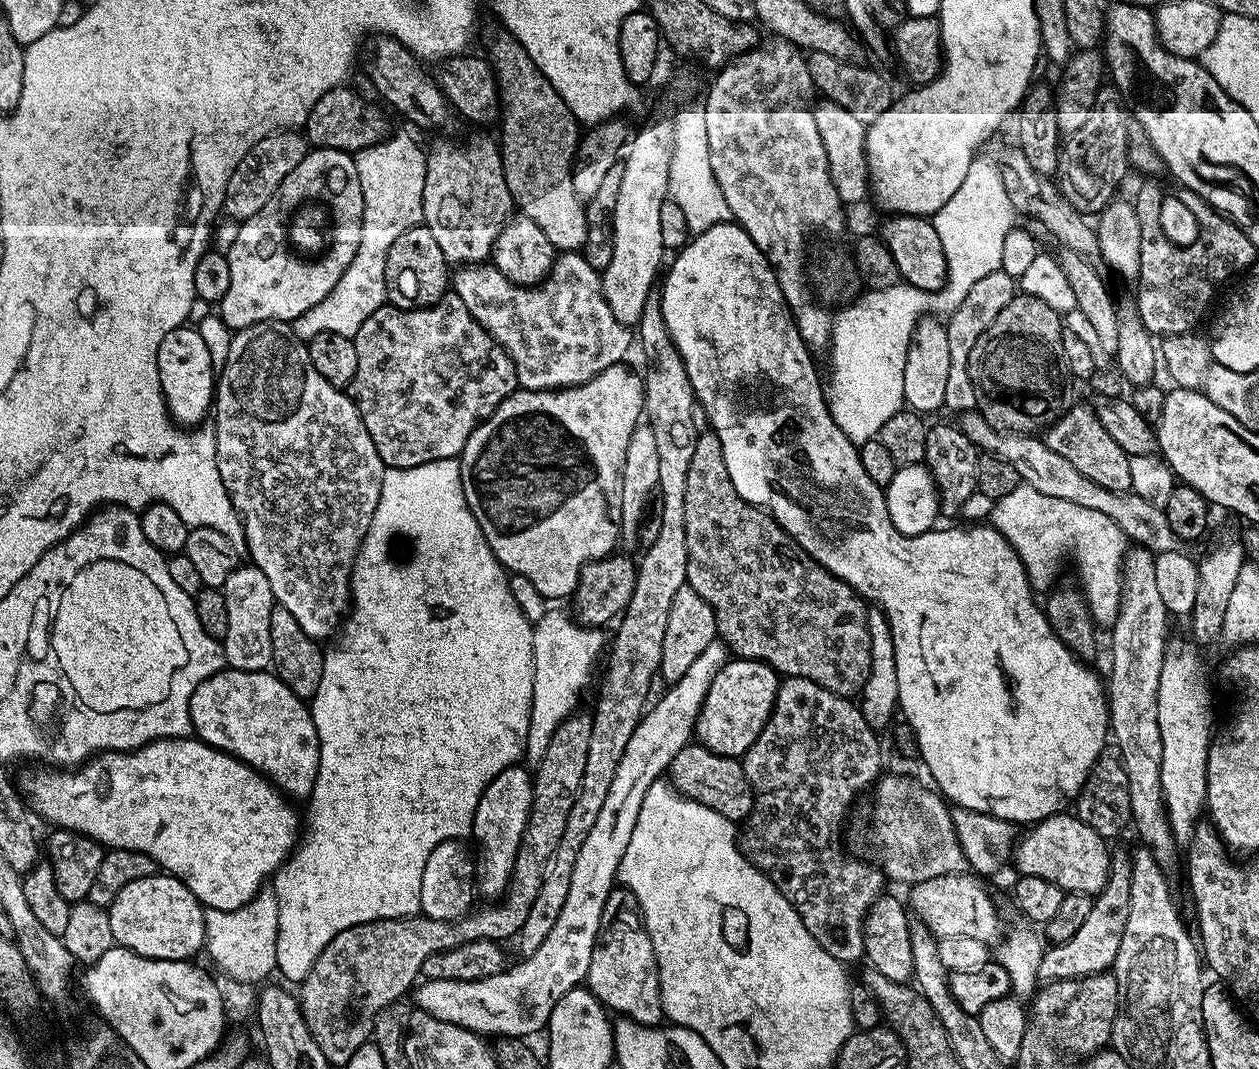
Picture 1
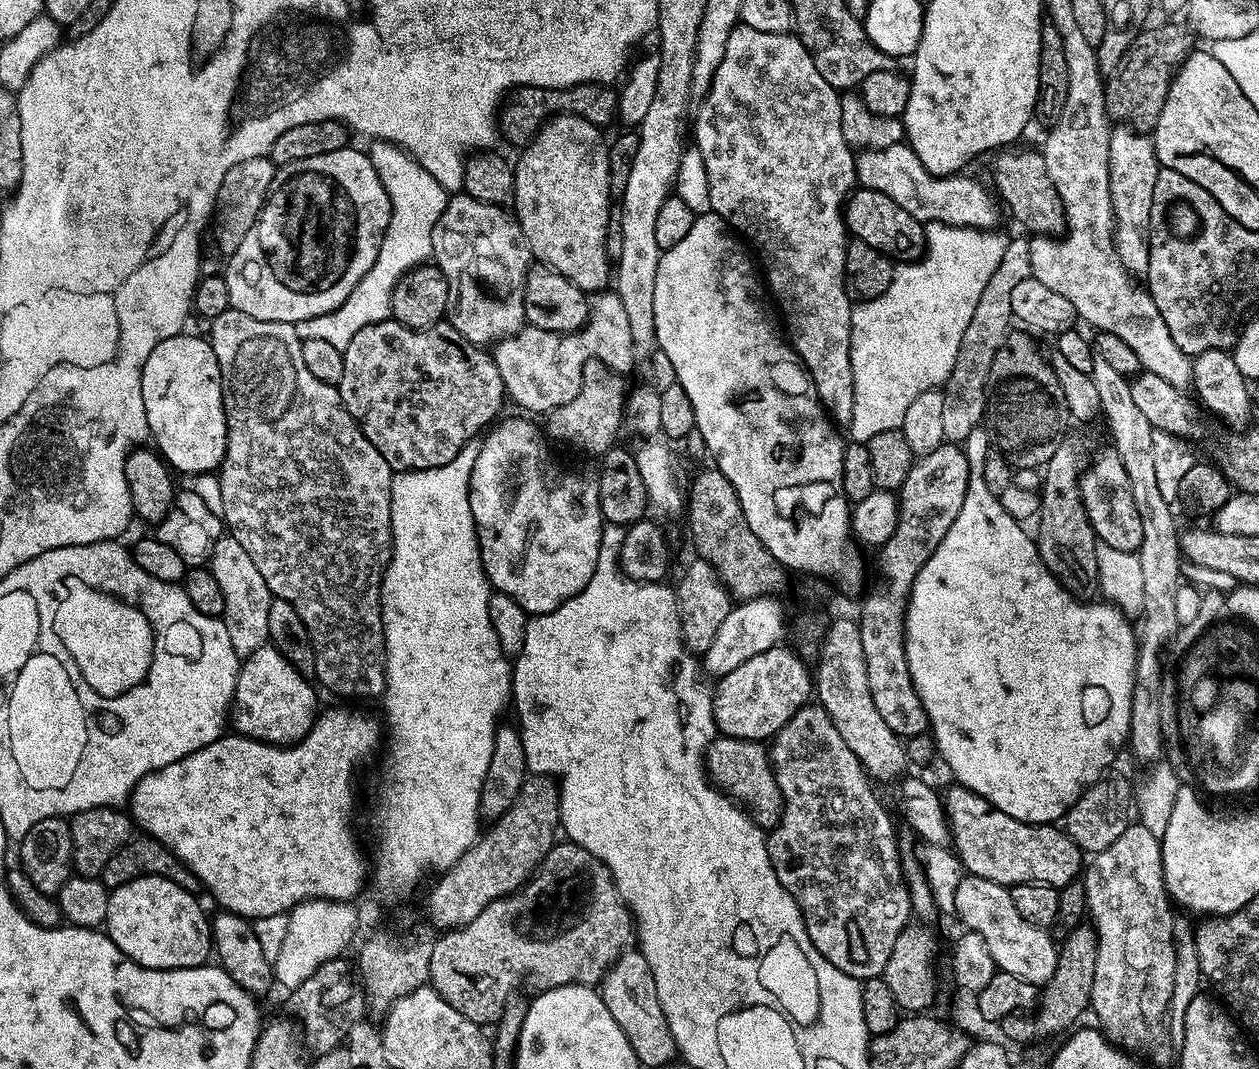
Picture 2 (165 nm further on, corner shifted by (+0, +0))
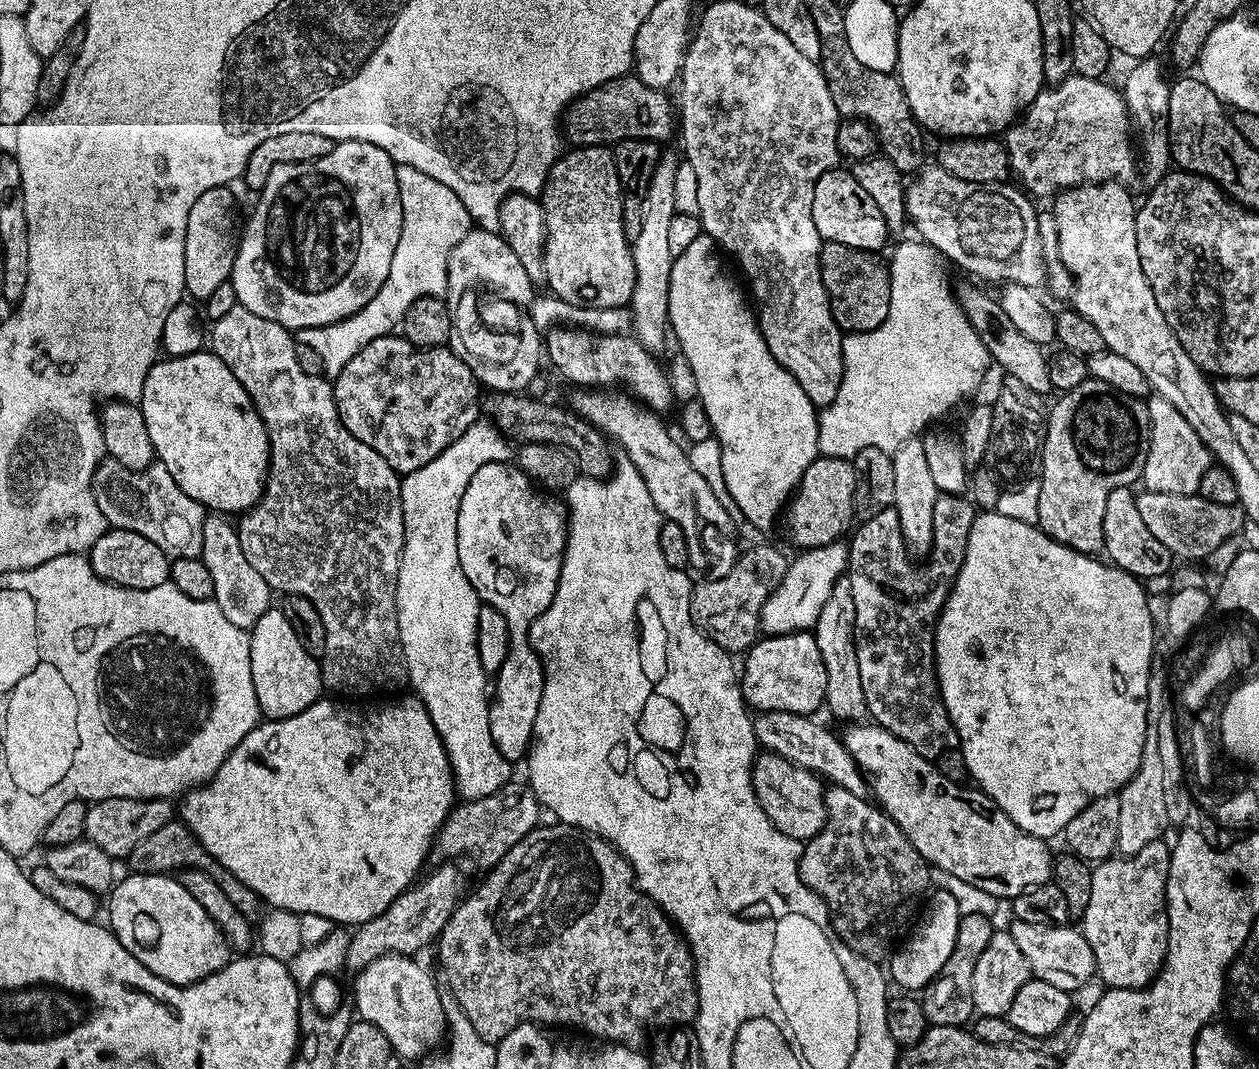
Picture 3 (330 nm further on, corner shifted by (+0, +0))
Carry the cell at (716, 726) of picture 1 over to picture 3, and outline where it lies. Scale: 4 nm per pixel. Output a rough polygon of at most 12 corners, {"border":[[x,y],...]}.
{"border":[[811,631],[757,639],[743,657],[749,709],[812,716],[826,665]]}

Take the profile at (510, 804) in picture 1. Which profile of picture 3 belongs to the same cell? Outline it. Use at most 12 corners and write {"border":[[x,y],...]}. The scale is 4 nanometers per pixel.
{"border":[[528,640],[494,674],[494,746],[523,761],[542,702],[544,662]]}

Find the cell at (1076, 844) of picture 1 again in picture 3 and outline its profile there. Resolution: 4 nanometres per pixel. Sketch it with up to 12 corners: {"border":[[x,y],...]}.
{"border":[[875,722],[842,732],[929,866],[988,896],[1052,880],[1054,852],[985,792]]}

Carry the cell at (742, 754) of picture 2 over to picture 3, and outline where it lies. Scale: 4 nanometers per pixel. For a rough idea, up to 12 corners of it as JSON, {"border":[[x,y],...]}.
{"border":[[767,750],[754,796],[783,836],[807,842],[828,820],[815,772]]}

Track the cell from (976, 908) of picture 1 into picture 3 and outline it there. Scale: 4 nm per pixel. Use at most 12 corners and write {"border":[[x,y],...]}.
{"border":[[1073,926],[1010,931],[1029,973],[1076,994],[1096,976],[1094,954]]}

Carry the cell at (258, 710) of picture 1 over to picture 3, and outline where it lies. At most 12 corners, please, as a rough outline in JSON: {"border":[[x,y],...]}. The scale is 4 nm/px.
{"border":[[283,607],[250,629],[260,711],[294,718],[325,695]]}

